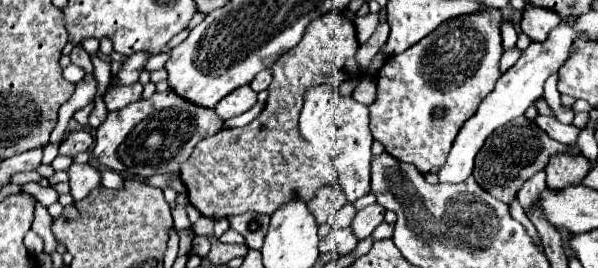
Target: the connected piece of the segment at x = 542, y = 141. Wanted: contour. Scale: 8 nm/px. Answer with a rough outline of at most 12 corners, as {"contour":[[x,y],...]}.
{"contour":[[526,117],[486,139],[472,175],[510,203],[550,155],[578,147]]}

